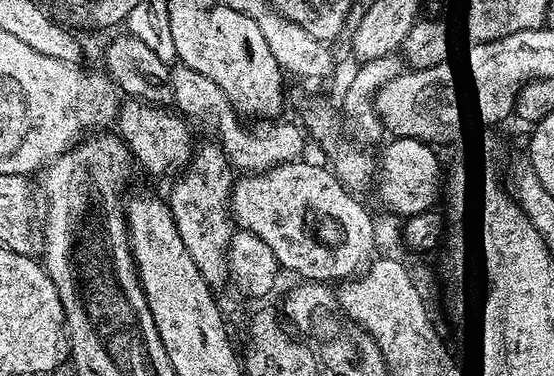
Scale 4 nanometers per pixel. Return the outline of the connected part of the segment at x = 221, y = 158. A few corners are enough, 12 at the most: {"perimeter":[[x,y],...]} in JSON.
{"perimeter":[[221,145],[173,178],[176,231],[212,287],[228,281],[232,176]]}

